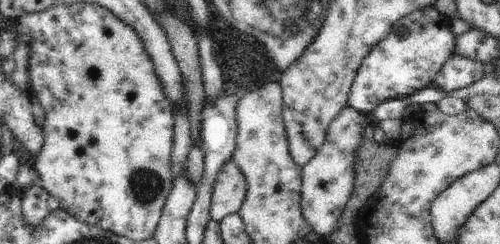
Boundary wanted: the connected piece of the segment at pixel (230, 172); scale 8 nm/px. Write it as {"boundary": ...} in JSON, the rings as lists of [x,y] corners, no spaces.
{"boundary":[[[234,160],[222,168],[216,178],[211,206],[211,220],[220,223],[226,216],[238,213],[247,194],[247,181]]]}

